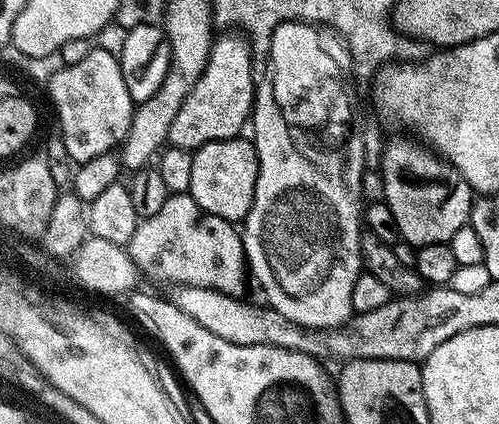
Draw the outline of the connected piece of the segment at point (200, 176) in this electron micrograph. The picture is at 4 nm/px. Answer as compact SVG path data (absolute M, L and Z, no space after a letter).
M241 135L211 141L192 153L192 162L194 168L190 174L188 196L194 199L194 203L198 203L198 207L202 207L204 213L218 215L218 219L226 219L233 223L243 222L244 216L254 203L254 183L258 183L258 155L251 140L247 136Z

